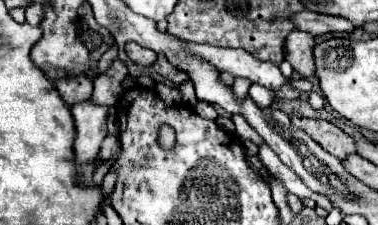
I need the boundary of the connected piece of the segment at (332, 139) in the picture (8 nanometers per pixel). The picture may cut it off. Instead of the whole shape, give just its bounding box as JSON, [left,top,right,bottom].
[291,116,357,160]

